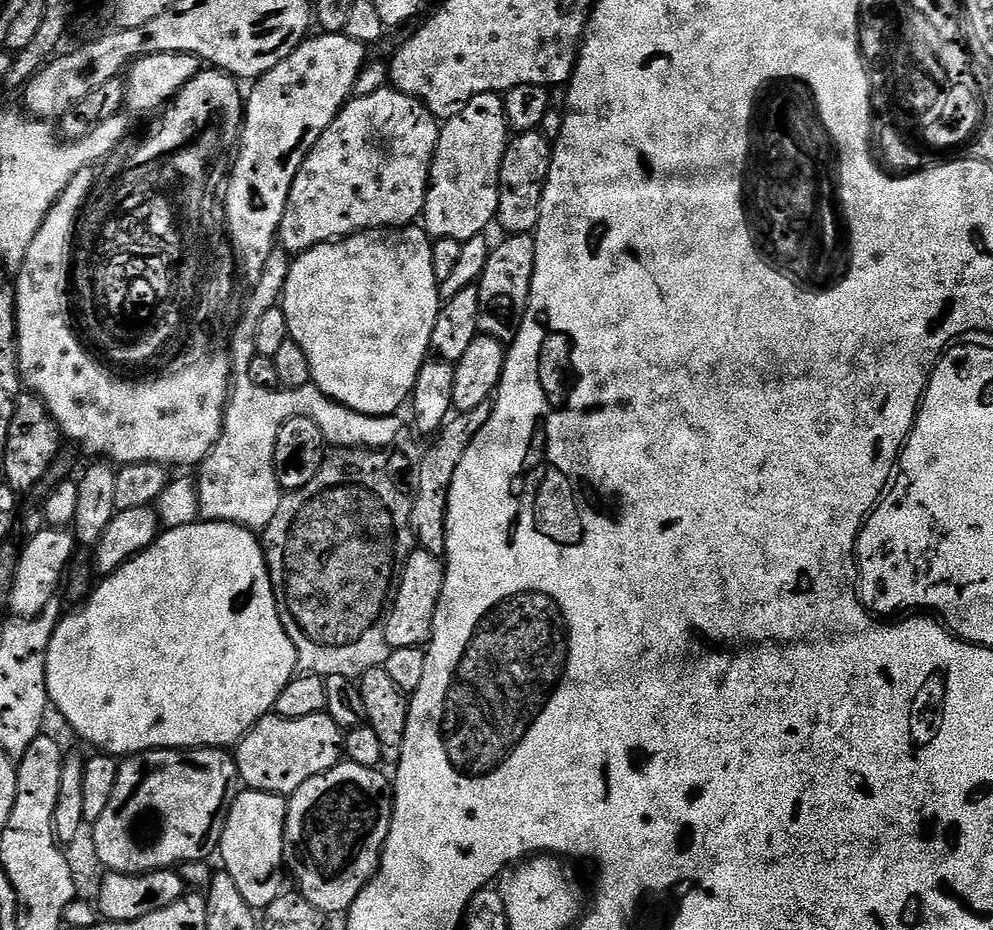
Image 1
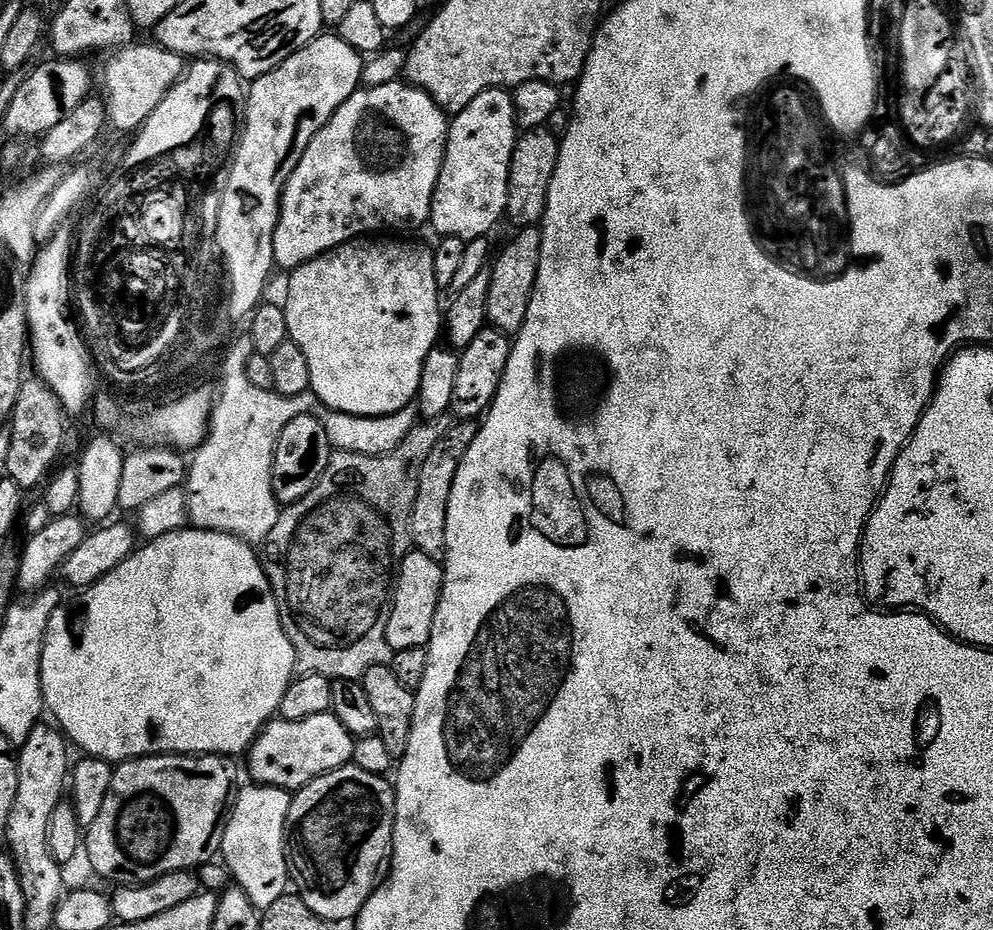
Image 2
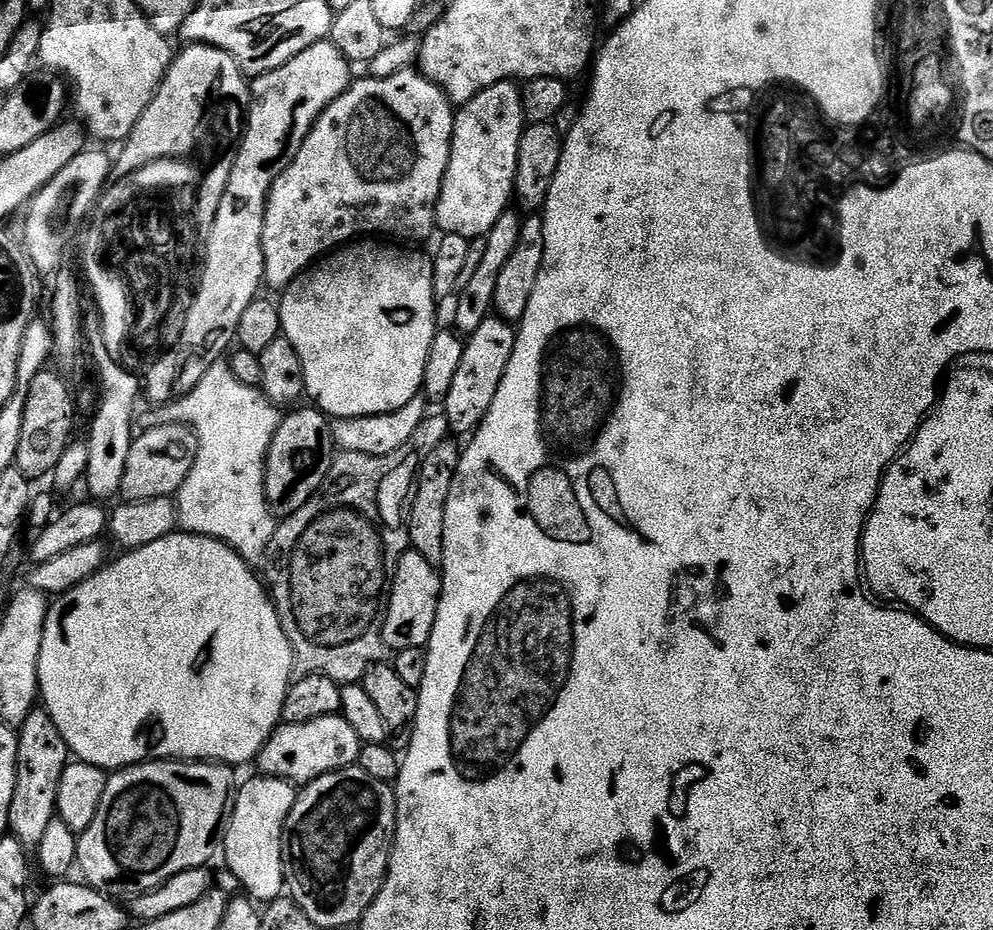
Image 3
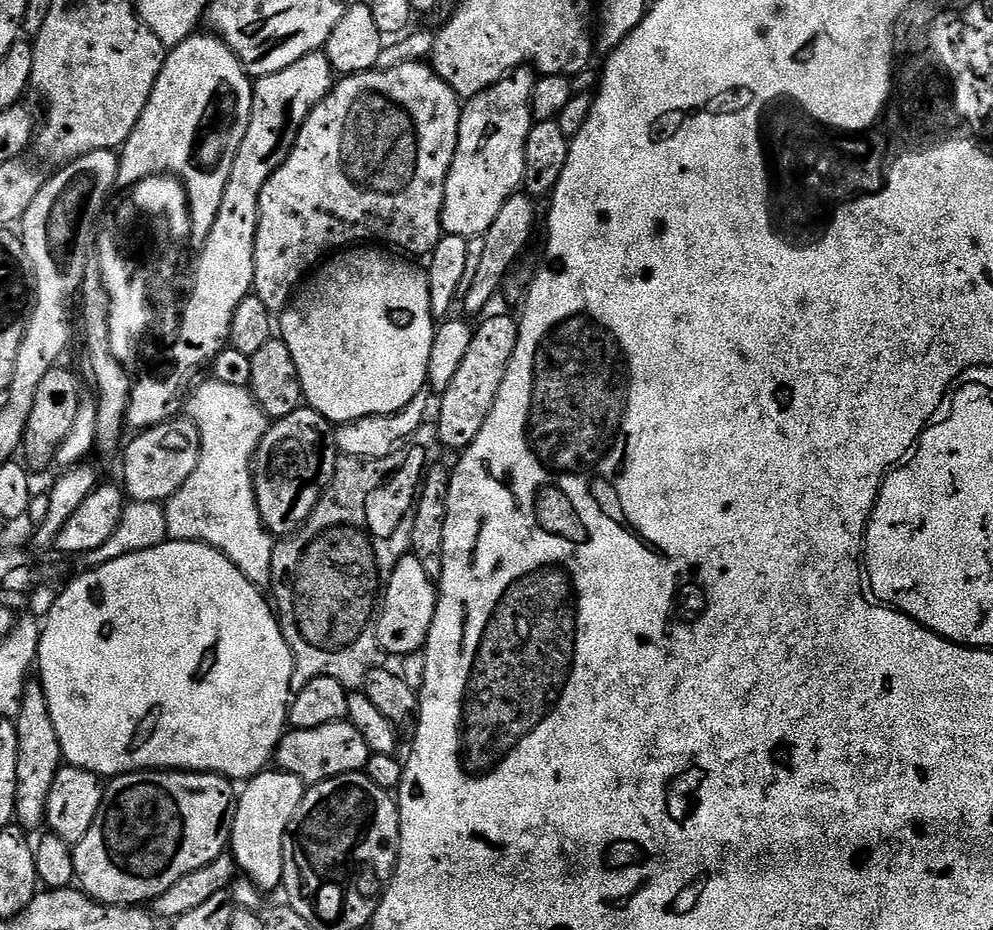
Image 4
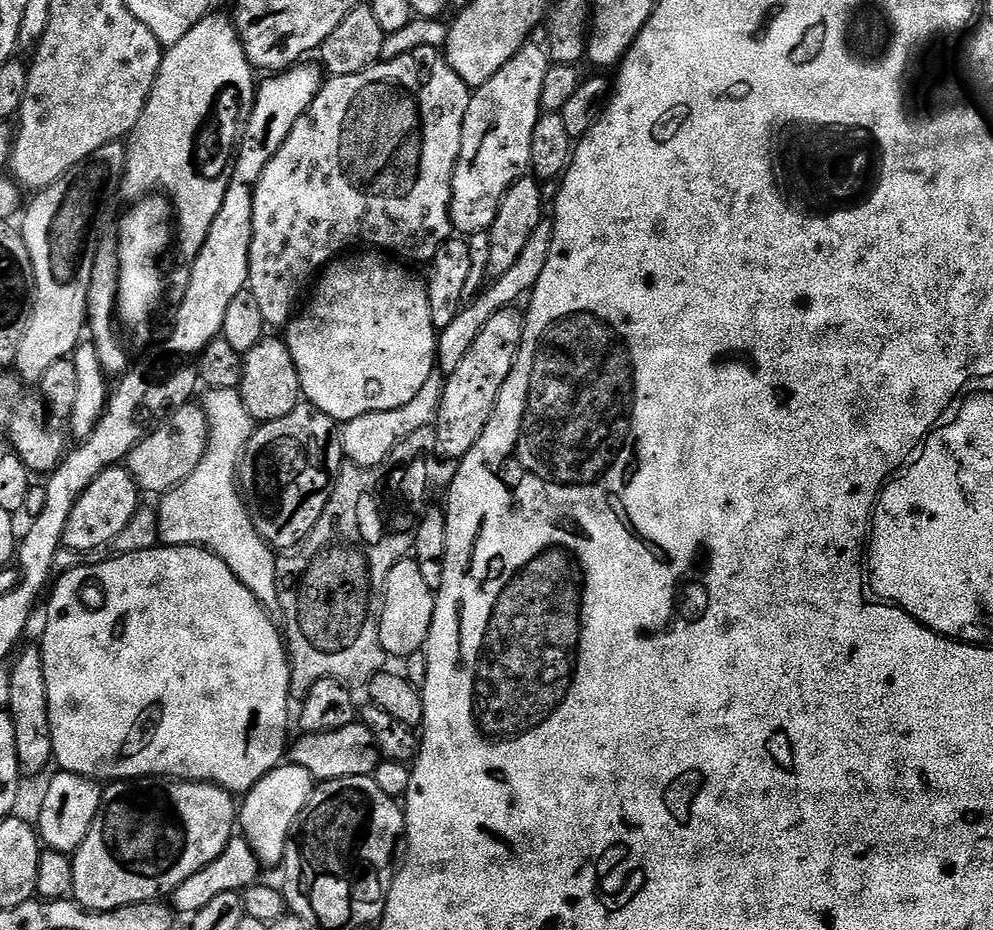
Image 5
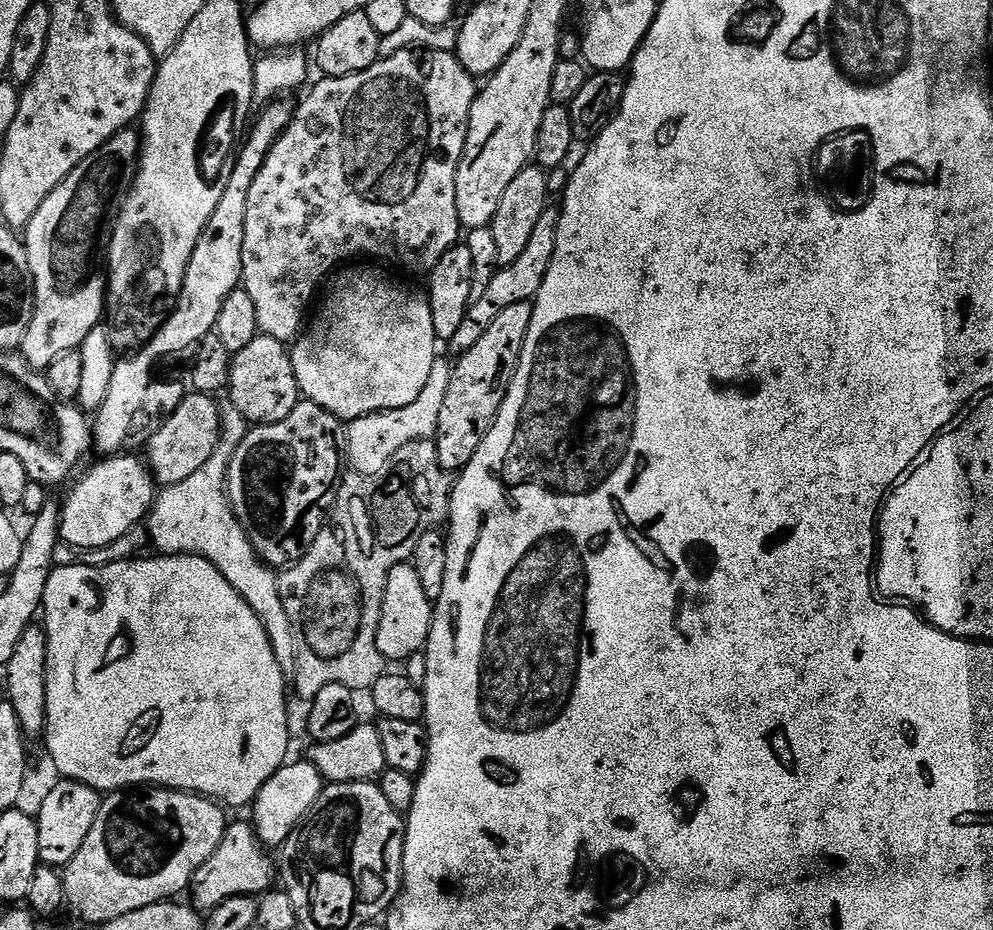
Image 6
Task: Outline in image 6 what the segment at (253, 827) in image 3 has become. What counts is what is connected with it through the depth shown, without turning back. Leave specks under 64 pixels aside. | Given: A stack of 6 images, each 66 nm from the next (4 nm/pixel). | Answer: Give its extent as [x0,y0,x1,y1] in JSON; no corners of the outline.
[250,762,326,850]

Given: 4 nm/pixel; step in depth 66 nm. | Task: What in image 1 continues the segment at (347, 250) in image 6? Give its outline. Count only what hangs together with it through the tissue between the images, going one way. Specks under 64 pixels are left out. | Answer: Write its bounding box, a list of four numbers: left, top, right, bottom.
[279,86,441,254]

